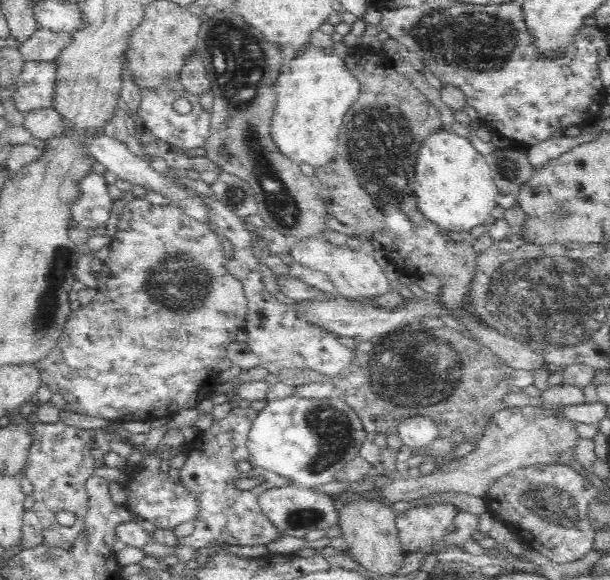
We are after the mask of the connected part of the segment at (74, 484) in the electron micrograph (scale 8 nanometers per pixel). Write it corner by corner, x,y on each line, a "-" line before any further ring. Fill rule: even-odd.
36,419
34,431
35,439
23,474
32,481
33,510
42,525
44,541
59,546
63,541
73,542
83,529
89,501
86,481
96,476
95,469
100,467
93,457
94,434
91,430
79,429
60,420
43,423
-
59,511
71,511
77,516
76,522
69,527
59,524
55,518

